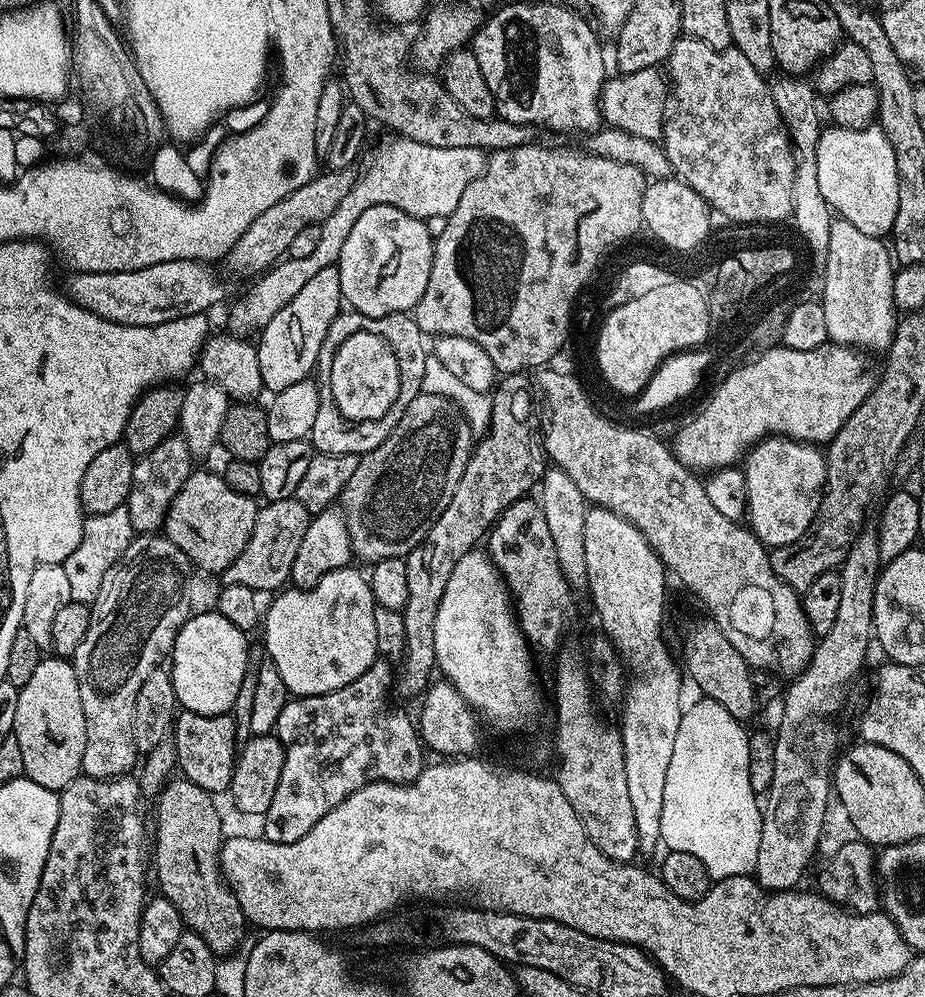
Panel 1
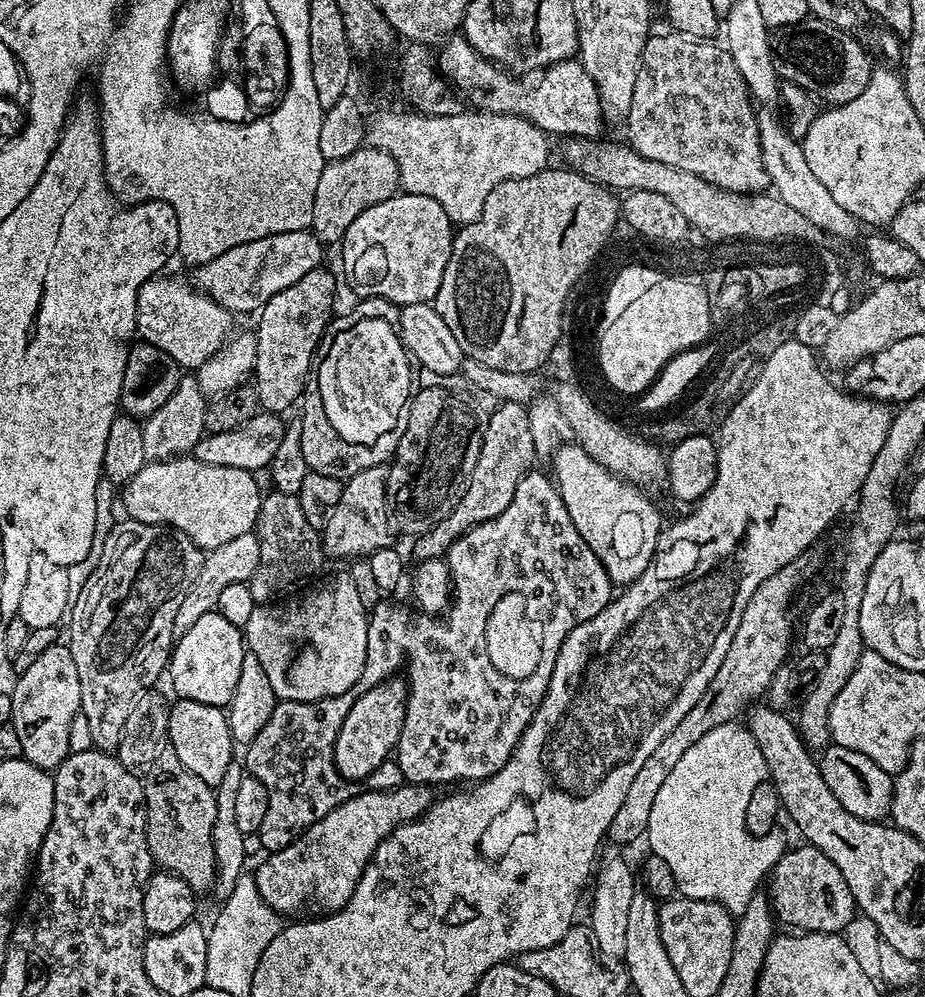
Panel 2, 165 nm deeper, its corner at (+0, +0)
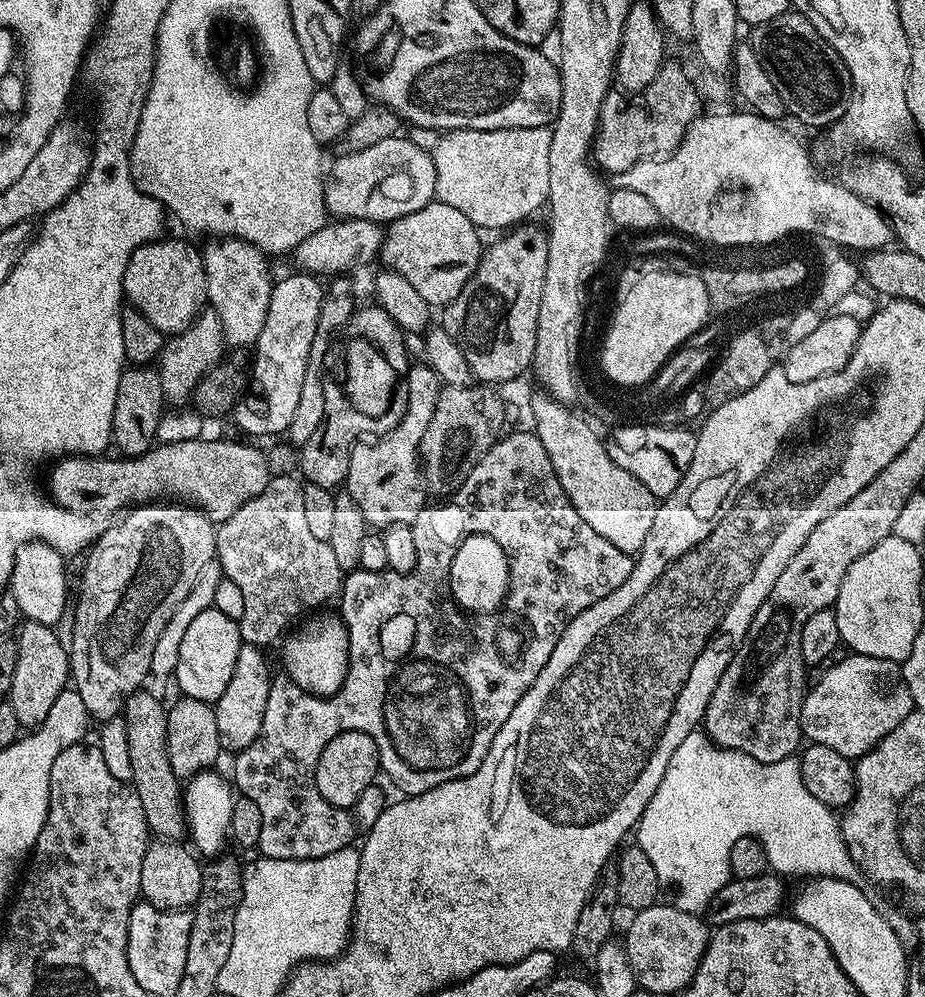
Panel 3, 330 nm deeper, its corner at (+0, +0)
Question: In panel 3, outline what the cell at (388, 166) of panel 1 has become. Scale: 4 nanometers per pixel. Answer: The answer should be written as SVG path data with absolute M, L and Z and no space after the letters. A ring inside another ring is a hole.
M551 127L543 128L503 128L502 130L470 130L469 128L454 128L443 133L444 136L436 144L436 149L431 149L432 174L436 178L436 200L446 206L454 206L454 210L462 210L466 218L476 227L494 227L507 230L511 224L524 220L527 216L535 214L539 208L543 209L548 203L548 191L550 190L550 142L552 141Z

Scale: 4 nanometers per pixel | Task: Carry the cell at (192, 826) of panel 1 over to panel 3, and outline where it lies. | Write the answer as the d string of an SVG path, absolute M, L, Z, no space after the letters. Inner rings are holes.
M144 691L131 692L122 705L122 719L132 763L130 783L142 802L142 810L149 829L159 837L180 840L185 835L186 825L182 786L176 771L170 766L168 748L164 745L168 714L165 705L160 705L158 697Z

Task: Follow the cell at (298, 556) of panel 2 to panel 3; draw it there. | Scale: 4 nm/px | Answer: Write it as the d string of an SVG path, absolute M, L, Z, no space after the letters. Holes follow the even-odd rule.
M292 474L272 476L257 496L238 505L229 516L219 521L215 529L215 559L219 561L223 575L237 583L242 593L243 610L237 621L241 641L259 648L274 641L290 621L328 598L333 599L340 590L334 550L327 540L316 538L307 528L306 514L300 512L302 488L299 483L296 485L295 478Z

